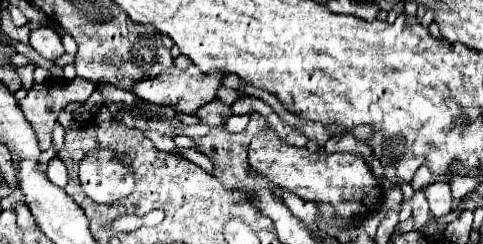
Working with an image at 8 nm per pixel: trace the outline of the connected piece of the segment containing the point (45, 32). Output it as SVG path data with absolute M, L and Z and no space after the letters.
M39 27L39 29L33 29L31 31L31 37L29 37L29 45L45 59L53 61L57 57L61 57L65 51L63 51L63 45L61 45L61 39L59 35L55 33L55 29L51 27Z

